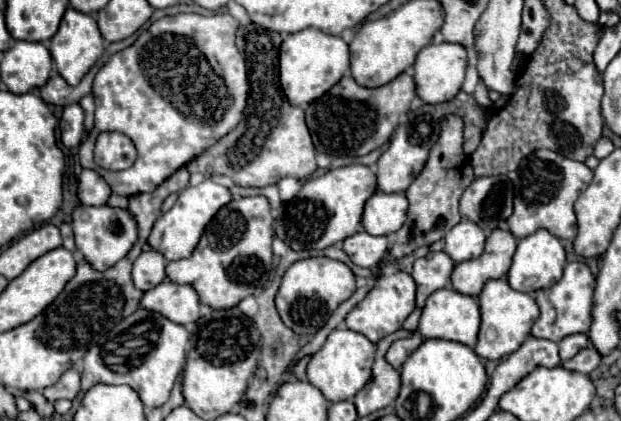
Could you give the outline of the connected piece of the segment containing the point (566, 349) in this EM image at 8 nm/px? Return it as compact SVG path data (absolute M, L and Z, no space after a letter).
M573 334L573 336L567 336L565 340L559 342L559 356L561 356L561 362L573 358L579 350L587 348L589 346L589 338L587 334Z

